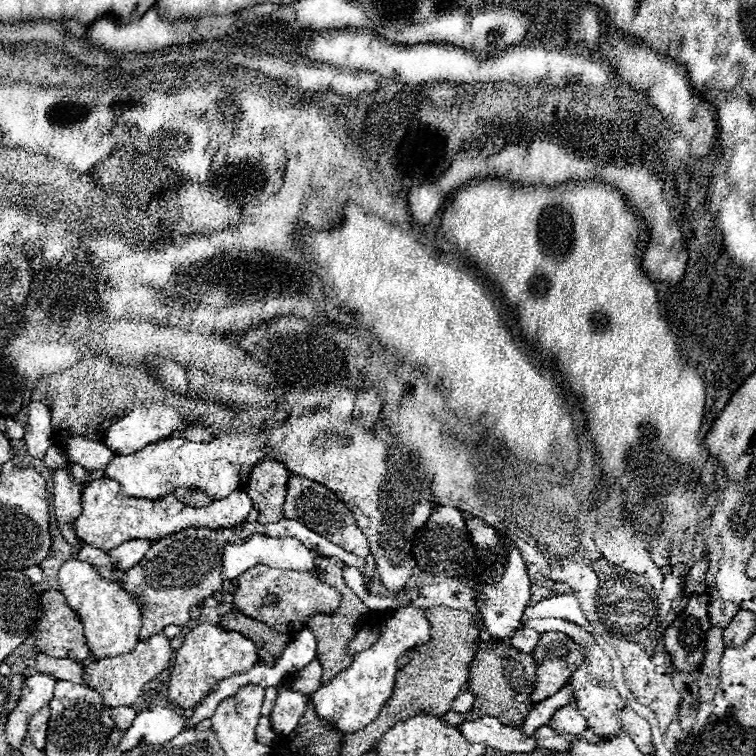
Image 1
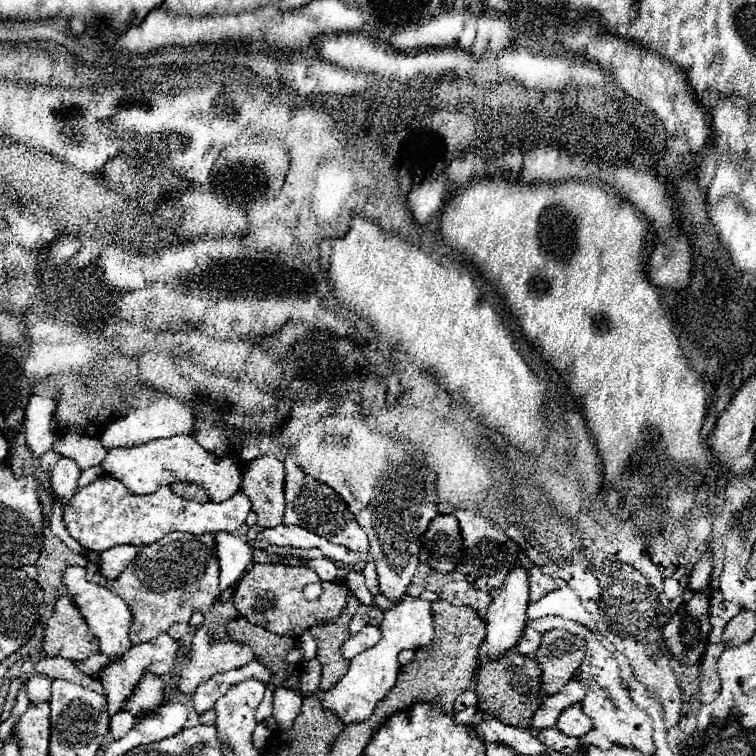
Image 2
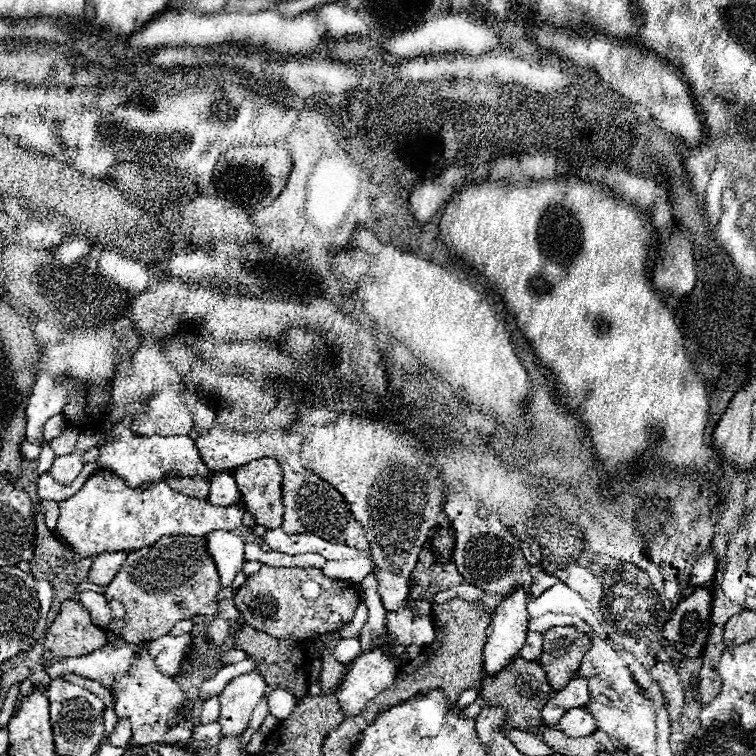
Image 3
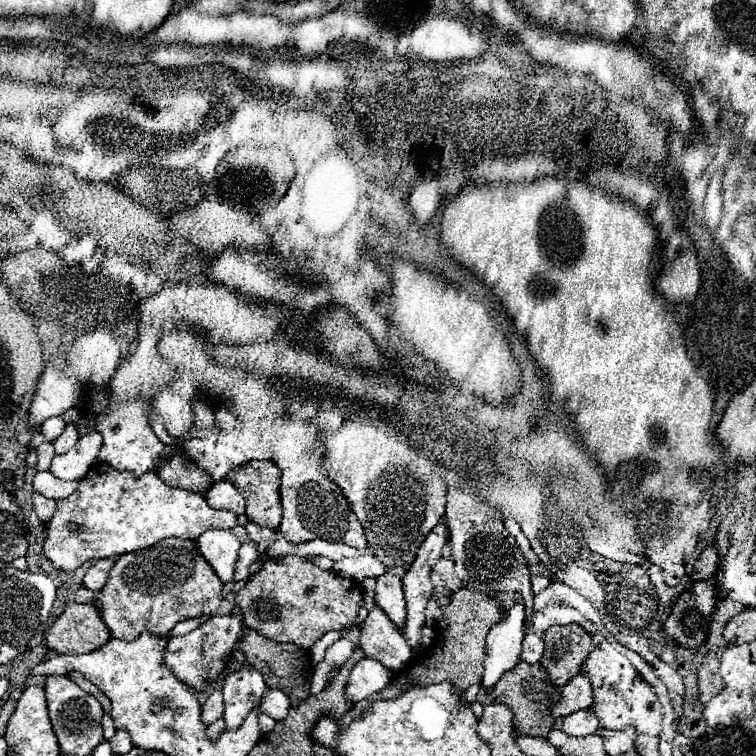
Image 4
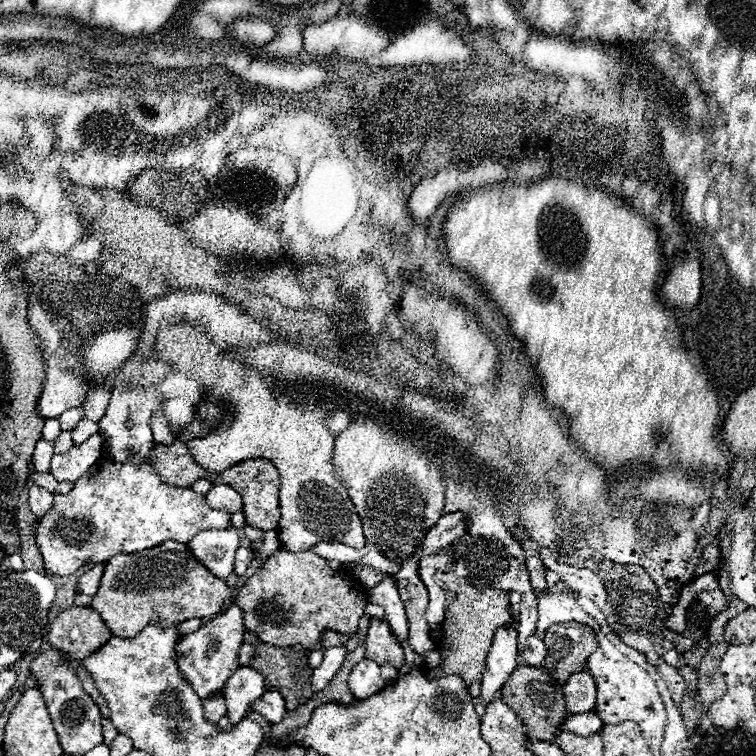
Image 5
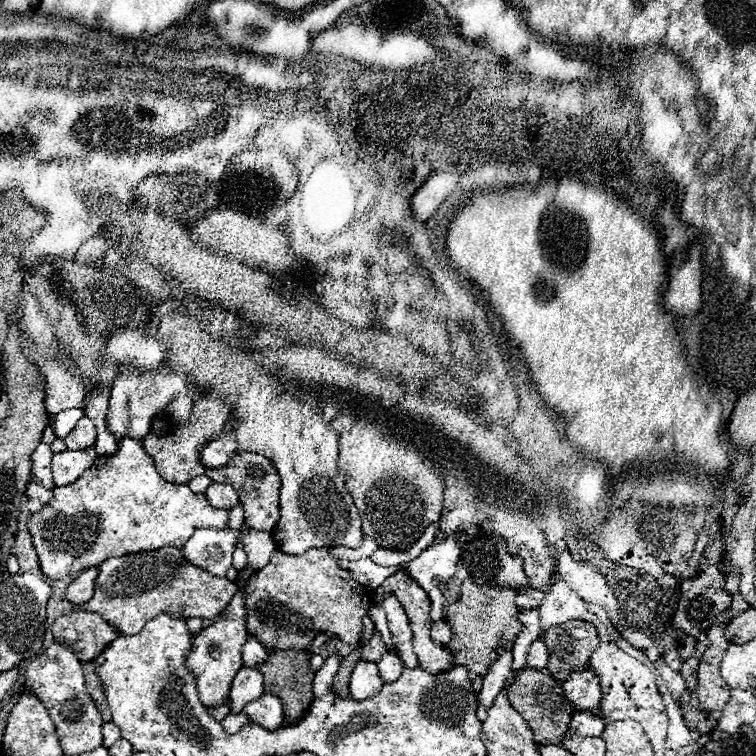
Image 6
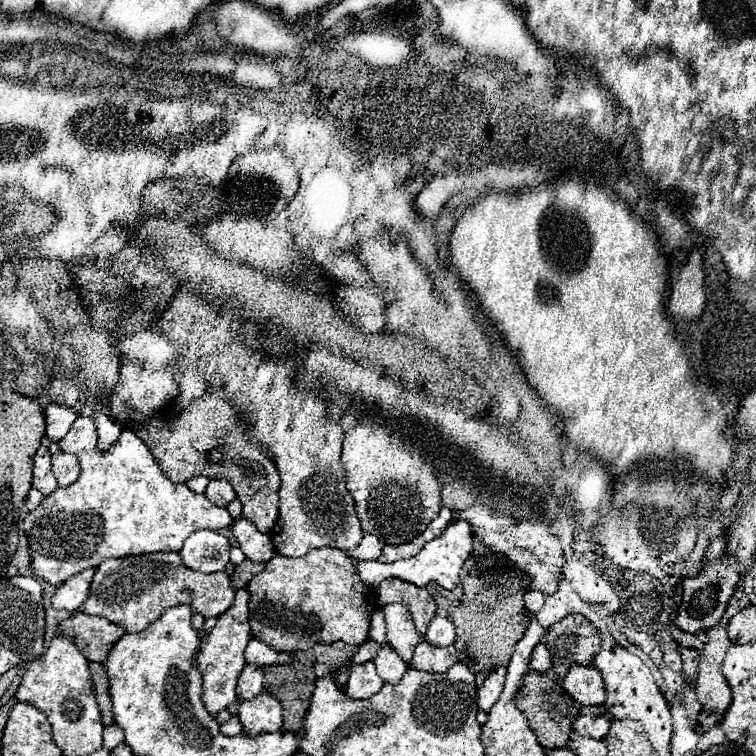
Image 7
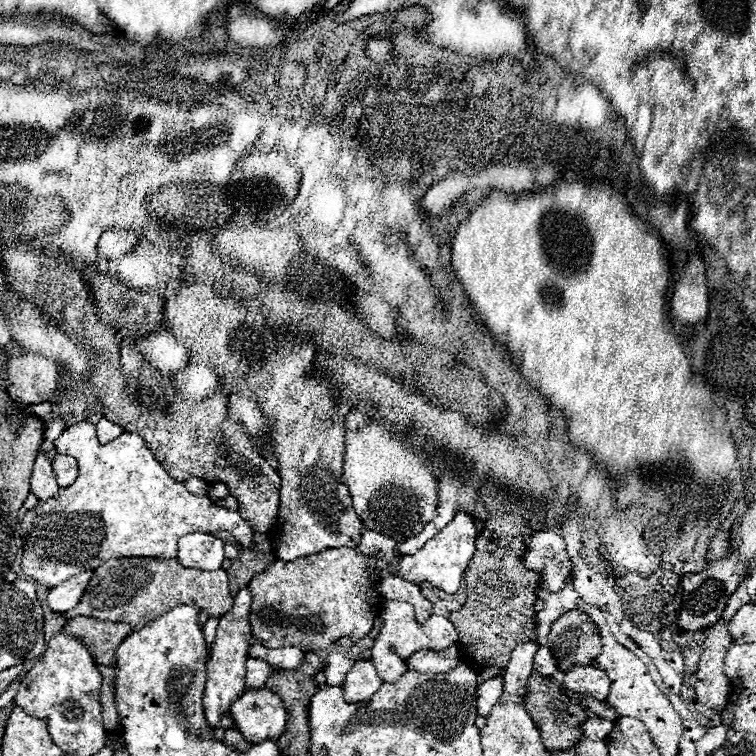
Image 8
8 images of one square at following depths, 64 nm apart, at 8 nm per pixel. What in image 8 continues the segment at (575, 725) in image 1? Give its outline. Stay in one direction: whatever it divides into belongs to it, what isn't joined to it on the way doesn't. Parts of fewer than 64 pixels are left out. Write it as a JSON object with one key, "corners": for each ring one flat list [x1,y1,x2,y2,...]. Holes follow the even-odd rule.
{"corners":[[598,716,588,718,582,724,582,734,584,734,584,738,590,738,590,740,606,740,612,730,614,730,614,722,598,718]]}

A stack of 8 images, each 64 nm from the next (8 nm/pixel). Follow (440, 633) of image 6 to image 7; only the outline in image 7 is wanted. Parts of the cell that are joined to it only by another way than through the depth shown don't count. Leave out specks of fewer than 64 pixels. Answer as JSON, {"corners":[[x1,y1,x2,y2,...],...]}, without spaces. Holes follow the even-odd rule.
{"corners":[[434,616,425,634,426,642,432,646,452,646,454,638,456,638,454,624,448,622,448,618,444,616]]}

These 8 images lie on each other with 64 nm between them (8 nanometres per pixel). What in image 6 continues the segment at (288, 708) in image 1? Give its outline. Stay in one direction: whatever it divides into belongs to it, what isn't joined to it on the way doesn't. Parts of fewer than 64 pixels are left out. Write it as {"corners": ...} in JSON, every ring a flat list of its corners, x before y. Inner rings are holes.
{"corners":[[262,694,254,702,248,702,242,712,248,716,250,722,266,730,278,730,284,724,282,702,272,694]]}

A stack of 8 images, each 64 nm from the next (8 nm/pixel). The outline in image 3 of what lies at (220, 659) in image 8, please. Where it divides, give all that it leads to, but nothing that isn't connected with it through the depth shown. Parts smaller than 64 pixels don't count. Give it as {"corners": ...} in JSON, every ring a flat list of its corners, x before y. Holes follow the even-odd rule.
{"corners":[[162,636,148,644,150,654,156,658,158,670,168,676,178,676,182,662,190,656,194,644,186,644,184,636]]}

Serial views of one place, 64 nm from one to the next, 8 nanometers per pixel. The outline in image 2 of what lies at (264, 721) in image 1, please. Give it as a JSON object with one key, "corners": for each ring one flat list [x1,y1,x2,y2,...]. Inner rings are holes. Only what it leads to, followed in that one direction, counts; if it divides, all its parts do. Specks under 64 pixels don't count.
{"corners":[[264,722,258,724,258,726,254,728,254,732,252,732,252,746,254,746,254,748,264,748,266,742,270,740,270,736,272,736,272,730,268,730]]}

